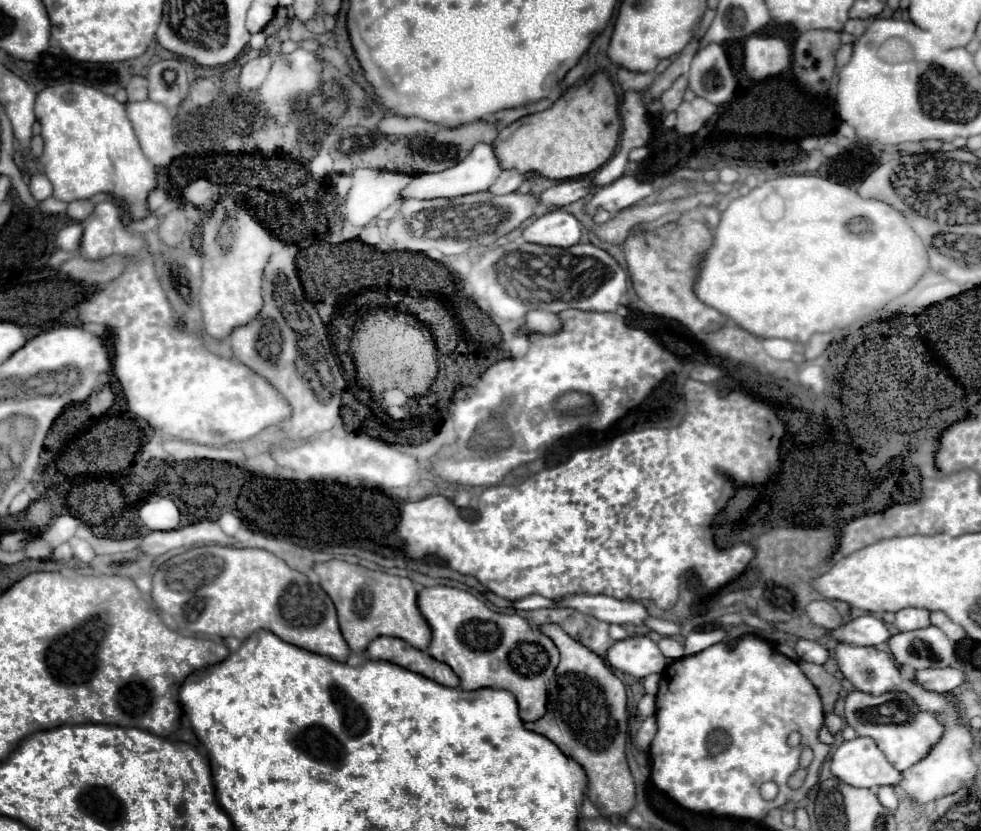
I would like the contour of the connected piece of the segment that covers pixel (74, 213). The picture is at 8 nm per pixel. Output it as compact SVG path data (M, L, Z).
M74 200L74 202L68 204L66 214L76 222L84 222L90 216L92 210L94 210L94 202L92 200Z

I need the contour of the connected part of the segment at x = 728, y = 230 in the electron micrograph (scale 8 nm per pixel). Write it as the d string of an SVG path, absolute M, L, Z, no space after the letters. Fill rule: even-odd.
M780 176L774 180L764 182L762 186L750 190L746 196L740 196L730 202L730 206L720 214L720 224L716 226L712 244L704 256L704 260L698 264L698 280L694 284L694 292L700 302L716 308L722 316L738 324L742 330L758 336L758 338L784 338L792 342L808 342L812 334L816 332L832 332L840 328L856 328L864 326L868 322L868 316L872 318L872 310L882 308L890 300L902 296L908 292L916 280L928 270L928 256L922 240L916 236L916 232L906 224L906 218L894 210L890 204L880 200L864 200L858 196L858 192L850 190L844 184L820 178L820 176Z

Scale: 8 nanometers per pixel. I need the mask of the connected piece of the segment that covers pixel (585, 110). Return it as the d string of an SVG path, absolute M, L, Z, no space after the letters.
M596 72L588 82L566 88L550 108L528 114L514 130L506 130L494 150L502 168L514 168L522 174L536 172L554 180L582 178L596 172L616 148L620 136L618 96L606 72Z

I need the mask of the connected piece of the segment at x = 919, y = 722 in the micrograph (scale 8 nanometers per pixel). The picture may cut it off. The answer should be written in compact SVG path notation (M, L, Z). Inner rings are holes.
M854 690L846 696L844 712L848 726L852 726L858 736L872 738L896 770L906 770L910 764L922 760L922 756L930 752L930 744L942 736L942 724L938 724L930 712L918 712L918 708L914 708L914 702L908 696L902 696L902 692L870 696L866 692Z

